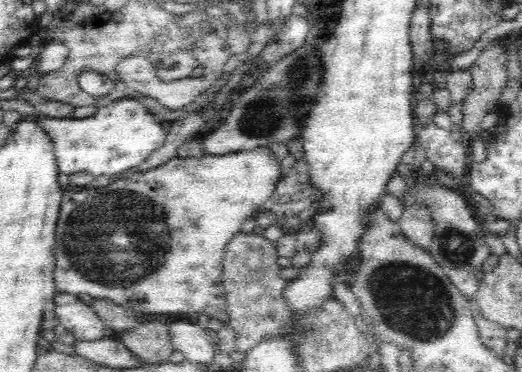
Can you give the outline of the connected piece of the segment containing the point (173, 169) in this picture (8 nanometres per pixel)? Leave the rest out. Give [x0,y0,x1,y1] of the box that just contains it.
[54,147,281,324]

